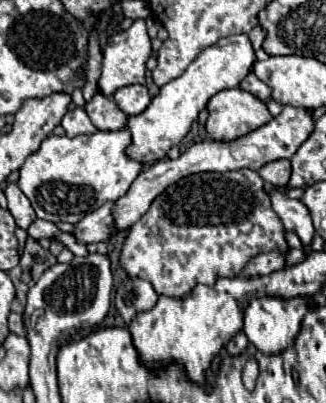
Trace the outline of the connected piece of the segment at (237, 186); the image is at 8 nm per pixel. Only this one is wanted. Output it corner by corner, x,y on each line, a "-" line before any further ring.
255,170
205,172
191,174
179,180
177,184
169,186
161,196
157,196
149,212
131,226
121,248
121,266
127,270
129,276
149,280
157,294
183,298
189,296
197,284
213,286
217,278
235,278
241,268
261,252
281,250
281,254
287,254
287,230
285,226
281,226
281,220
273,212
263,186
265,182

